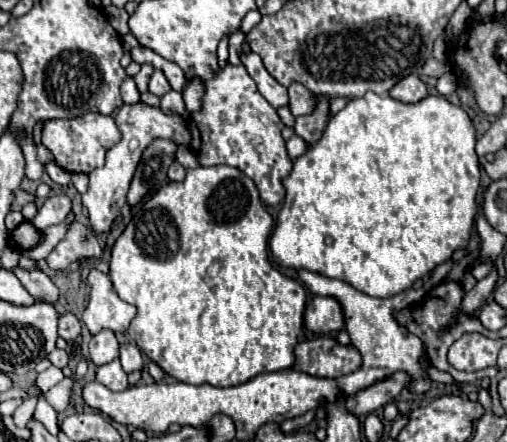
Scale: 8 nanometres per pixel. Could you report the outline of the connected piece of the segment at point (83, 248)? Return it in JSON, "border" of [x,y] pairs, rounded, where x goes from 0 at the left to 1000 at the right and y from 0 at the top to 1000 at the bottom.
{"border":[[[148,500],[136,514],[128,541],[101,568],[101,577],[93,581],[93,595],[101,609],[124,613],[160,581],[195,581],[195,577],[199,577],[199,559],[191,536],[176,527],[176,509]]]}

